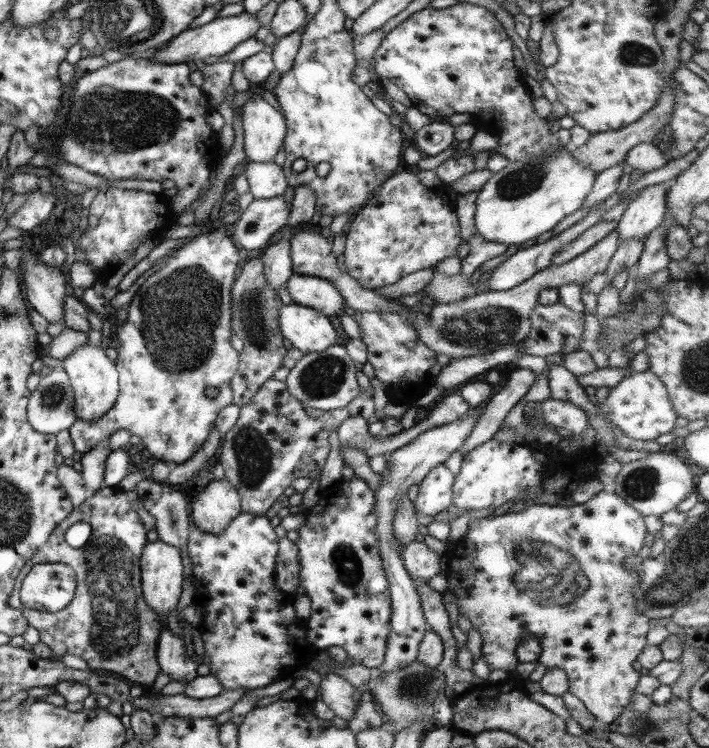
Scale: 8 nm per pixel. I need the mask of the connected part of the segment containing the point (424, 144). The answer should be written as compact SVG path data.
M446 121L430 122L413 134L415 148L423 157L436 156L455 145L453 127Z

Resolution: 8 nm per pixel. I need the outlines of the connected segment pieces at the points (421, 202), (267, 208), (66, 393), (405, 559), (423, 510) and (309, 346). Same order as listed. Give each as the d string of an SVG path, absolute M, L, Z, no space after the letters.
M402 166L393 176L391 176L385 183L375 190L371 196L367 197L364 205L358 210L357 214L351 217L348 221L347 227L344 230L345 248L343 250L344 264L347 269L347 274L354 278L361 288L374 290L380 286L390 285L397 282L402 276L407 276L411 272L421 269L433 269L437 262L441 262L444 258L457 256L457 247L461 244L461 238L459 235L459 227L457 217L453 208L450 208L445 202L441 200L439 195L432 189L423 187L417 180L415 170L411 170L409 167Z
M283 195L253 199L238 215L231 237L233 243L258 254L271 242L273 234L286 224L290 209Z
M61 368L40 377L37 388L27 397L26 417L39 434L55 435L67 430L76 419L74 396L68 376Z
M423 541L413 542L405 545L400 554L405 570L408 572L411 579L428 582L435 574L440 574L439 556L437 553L429 549Z
M443 465L433 466L418 484L414 509L418 514L435 516L451 505L454 474Z
M295 303L282 305L278 327L283 338L302 353L321 352L335 345L337 334L326 316L319 311Z

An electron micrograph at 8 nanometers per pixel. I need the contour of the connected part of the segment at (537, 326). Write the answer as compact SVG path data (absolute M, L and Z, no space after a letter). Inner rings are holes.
M537 303L528 312L530 328L527 336L518 342L522 354L531 354L531 356L542 356L546 358L556 352L563 351L565 354L577 350L576 347L581 341L583 332L583 313L575 314L565 308L561 303L542 305Z

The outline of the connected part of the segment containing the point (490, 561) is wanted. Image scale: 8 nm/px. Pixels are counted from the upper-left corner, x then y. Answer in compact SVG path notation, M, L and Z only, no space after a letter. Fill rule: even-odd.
M599 493L582 504L570 506L533 504L517 513L503 513L495 517L471 519L468 531L446 551L447 568L443 572L447 586L439 596L445 608L453 608L456 614L464 615L481 636L481 653L490 670L511 671L518 662L515 655L521 638L526 634L537 636L542 654L538 658L546 669L559 668L568 676L568 691L581 701L595 723L602 727L613 727L613 721L624 710L636 685L639 672L632 668L632 662L646 646L645 637L649 619L635 611L635 596L631 592L639 585L635 571L621 567L624 557L639 554L645 538L644 516L625 504L616 494ZM524 540L538 540L556 550L567 552L585 575L589 586L585 593L565 604L563 608L539 606L515 585L513 578L520 571L520 562L514 553Z

